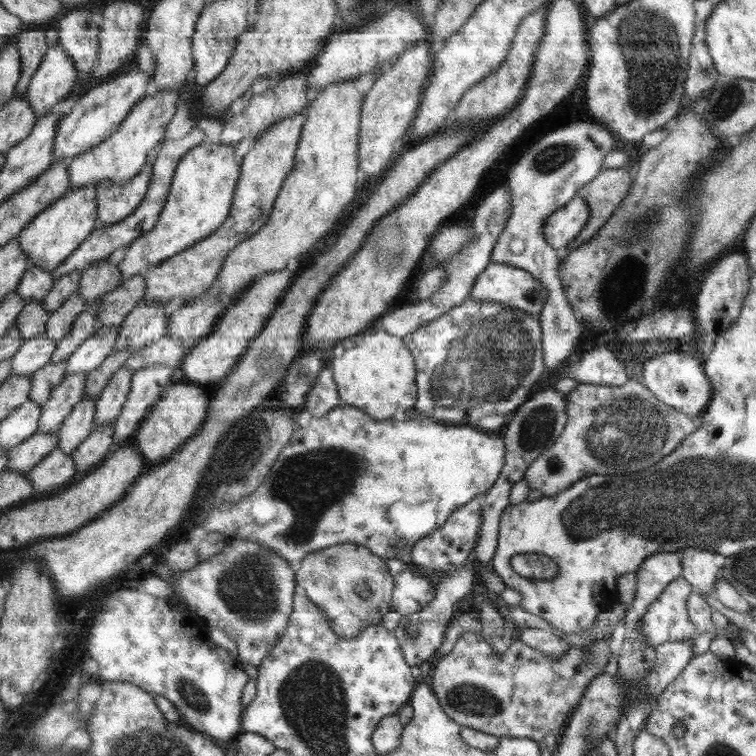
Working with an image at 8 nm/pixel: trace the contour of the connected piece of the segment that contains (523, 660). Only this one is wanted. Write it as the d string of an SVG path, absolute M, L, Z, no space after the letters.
M464 632L454 649L446 656L441 655L442 660L434 666L432 690L444 713L462 727L472 727L498 738L530 738L542 744L548 734L560 736L568 718L585 696L588 684L604 673L604 667L612 658L611 640L612 635L606 632L601 640L590 644L589 650L570 645L569 650L559 656L547 656L546 653L527 646L518 637L505 652L497 653L480 634Z

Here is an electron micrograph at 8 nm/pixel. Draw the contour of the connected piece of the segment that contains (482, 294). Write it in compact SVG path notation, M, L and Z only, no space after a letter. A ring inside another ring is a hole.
M490 263L476 278L470 298L479 302L496 302L512 308L539 316L544 308L544 302L548 299L549 291L544 287L540 279L536 279L532 273L504 263Z

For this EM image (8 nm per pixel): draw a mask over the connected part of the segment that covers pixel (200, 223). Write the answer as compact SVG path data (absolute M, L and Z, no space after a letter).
M219 142L195 146L183 156L156 225L131 242L123 260L117 265L122 271L122 280L138 273L145 274L149 267L189 249L226 221L241 174L241 165L234 151L235 147Z

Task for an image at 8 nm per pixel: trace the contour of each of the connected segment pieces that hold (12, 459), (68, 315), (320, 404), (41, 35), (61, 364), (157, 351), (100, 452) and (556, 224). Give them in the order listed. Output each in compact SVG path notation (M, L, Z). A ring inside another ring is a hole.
M36 432L20 445L9 449L6 469L20 471L20 473L28 473L34 465L48 456L48 453L52 452L58 444L59 436L56 432Z
M77 291L68 296L62 306L50 314L45 328L46 337L56 341L56 344L58 344L70 332L78 315L86 309L87 304L85 304L84 298L81 298L81 292L79 294Z
M324 366L318 373L314 386L307 392L304 409L311 415L318 416L328 414L330 409L342 404L332 369L330 366Z
M46 29L42 30L24 30L18 34L18 51L20 51L20 59L22 59L22 74L16 82L16 90L14 95L25 95L28 90L30 81L36 70L40 66L44 55L49 49L46 41Z
M66 359L58 362L50 361L34 372L30 378L32 386L30 386L29 398L40 406L46 403L52 394L52 389L62 382L66 374L66 366L68 366Z
M167 335L156 342L133 352L124 362L124 367L136 372L140 367L148 367L152 363L168 363L168 365L178 364L182 358L181 348L175 347L174 341L167 338Z
M114 421L96 426L96 429L70 455L76 463L76 477L72 481L99 466L108 456L113 443Z
M577 195L546 222L544 237L550 246L562 251L586 227L590 216L586 199Z

